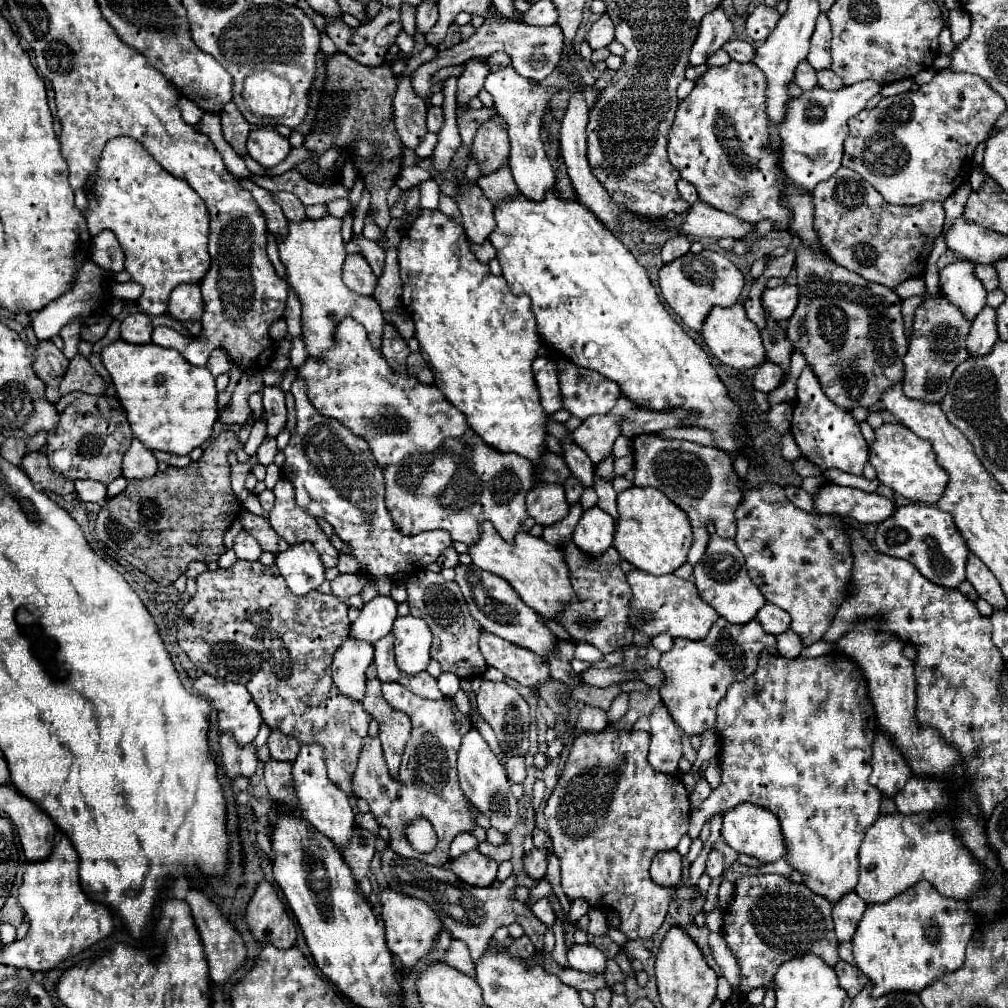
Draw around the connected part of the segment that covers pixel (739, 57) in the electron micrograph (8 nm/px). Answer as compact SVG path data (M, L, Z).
M739 39L727 41L721 49L727 51L733 61L739 61L739 63L749 63L753 59L753 53L755 53L755 49L747 41L739 41Z

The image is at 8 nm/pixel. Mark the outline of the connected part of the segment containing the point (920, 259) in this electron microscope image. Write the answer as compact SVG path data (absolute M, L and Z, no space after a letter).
M841 167L829 181L823 181L813 191L815 233L829 257L865 277L867 281L895 287L909 277L919 277L925 271L935 237L943 227L943 205L939 201L913 207L897 207L883 201L881 193L861 175Z

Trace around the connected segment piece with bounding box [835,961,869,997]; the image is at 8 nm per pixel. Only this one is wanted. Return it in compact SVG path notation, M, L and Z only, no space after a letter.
M839 961L835 965L835 971L839 975L839 985L843 989L847 989L847 995L849 997L855 997L869 983L869 979L861 971L857 971L855 965L849 965L845 961Z

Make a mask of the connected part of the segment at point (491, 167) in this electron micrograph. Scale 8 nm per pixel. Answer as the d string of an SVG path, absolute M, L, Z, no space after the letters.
M493 117L483 123L475 135L473 143L473 157L479 161L483 175L493 173L497 167L507 163L509 155L509 141L505 133L505 121L501 117Z

